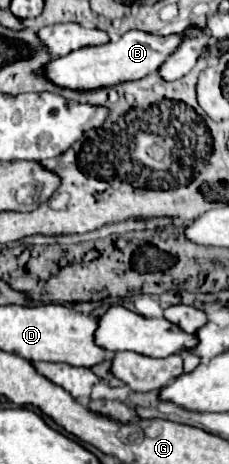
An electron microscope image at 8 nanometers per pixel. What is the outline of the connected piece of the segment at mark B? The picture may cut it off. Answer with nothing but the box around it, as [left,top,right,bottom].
[44,31,180,91]

